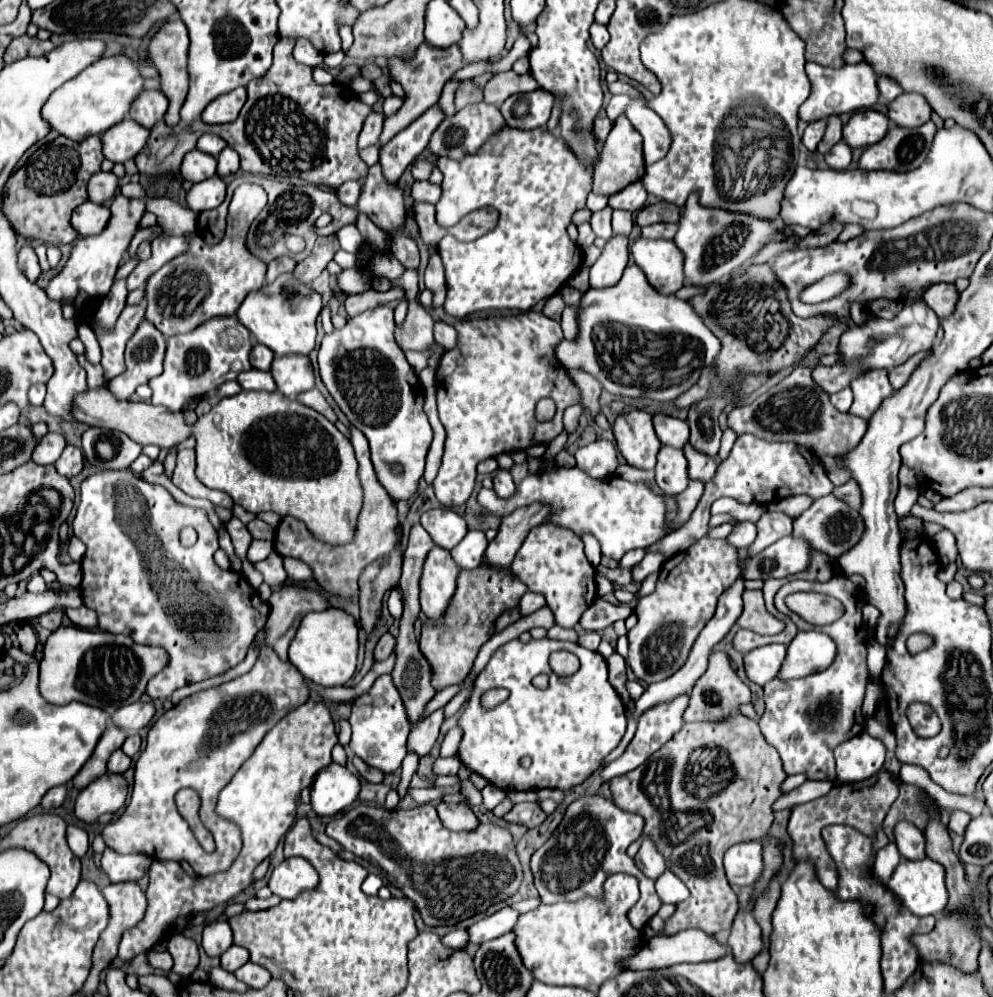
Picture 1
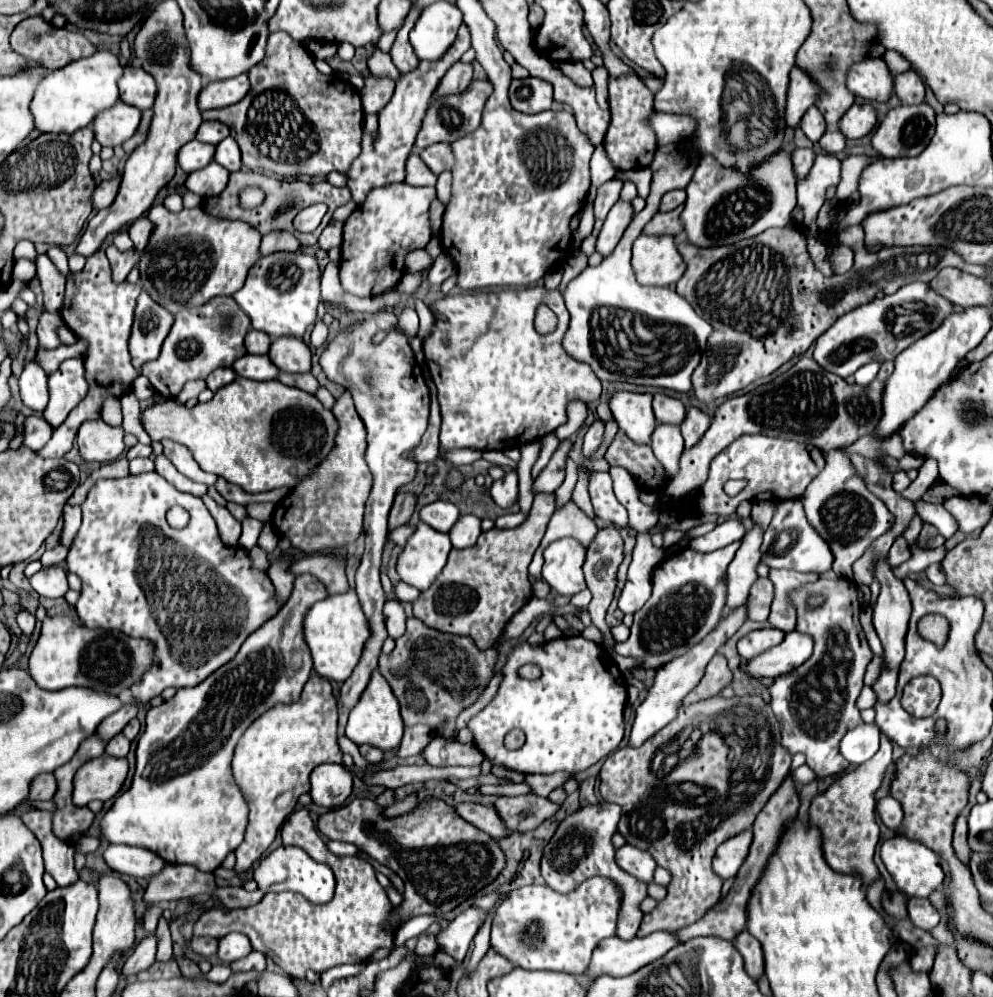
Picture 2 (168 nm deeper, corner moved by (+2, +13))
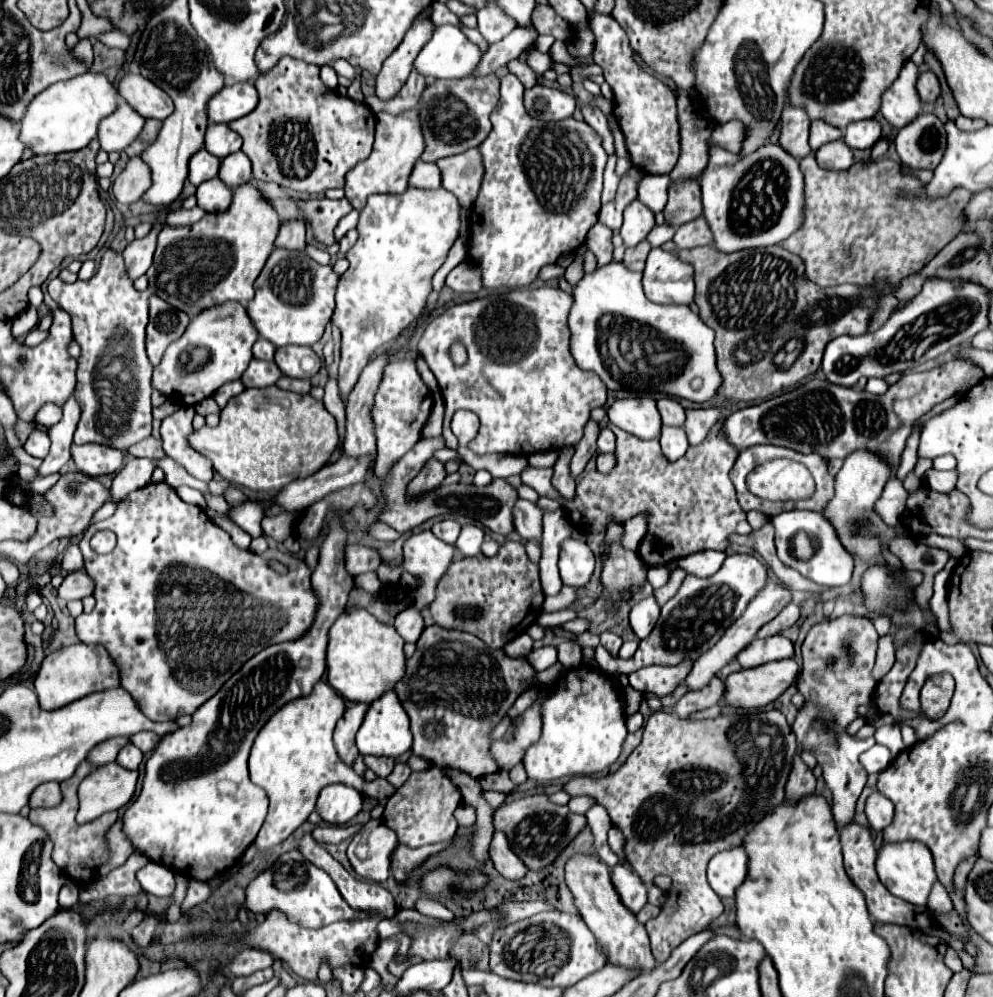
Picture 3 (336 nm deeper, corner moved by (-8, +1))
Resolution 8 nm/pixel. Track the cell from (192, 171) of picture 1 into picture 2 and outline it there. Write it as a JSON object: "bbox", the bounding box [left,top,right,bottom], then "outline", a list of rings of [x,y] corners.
{"bbox":[179,139,215,173],"outline":[[[193,139],[179,149],[179,167],[185,173],[193,173],[193,171],[205,167],[213,159],[213,153],[215,153],[213,145]]]}

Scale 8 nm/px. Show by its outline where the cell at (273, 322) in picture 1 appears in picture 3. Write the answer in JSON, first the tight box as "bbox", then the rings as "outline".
{"bbox":[247,249,339,347],"outline":[[[275,249],[255,279],[255,297],[247,305],[247,313],[259,335],[275,347],[313,345],[331,321],[337,281],[339,275],[331,265],[319,265],[305,251]]]}

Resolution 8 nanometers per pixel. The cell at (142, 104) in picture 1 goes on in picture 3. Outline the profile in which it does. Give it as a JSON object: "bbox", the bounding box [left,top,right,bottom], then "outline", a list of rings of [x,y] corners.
{"bbox":[117,73,173,121],"outline":[[[125,73],[117,83],[117,91],[143,117],[163,121],[173,113],[173,101],[143,75]]]}

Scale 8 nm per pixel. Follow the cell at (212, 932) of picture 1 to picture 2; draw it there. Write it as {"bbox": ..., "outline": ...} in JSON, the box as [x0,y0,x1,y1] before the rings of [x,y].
{"bbox":[191,937,219,957],"outline":[[[193,937],[193,941],[191,941],[191,947],[203,957],[215,955],[217,953],[217,945],[219,945],[219,941],[215,937]]]}

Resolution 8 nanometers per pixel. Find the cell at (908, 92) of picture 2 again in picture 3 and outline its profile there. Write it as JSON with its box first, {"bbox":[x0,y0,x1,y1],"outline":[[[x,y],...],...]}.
{"bbox":[917,71,941,101],"outline":[[[925,71],[919,75],[919,81],[917,81],[917,89],[919,89],[919,95],[921,95],[921,101],[935,101],[941,93],[941,85],[939,85],[939,79],[933,71]]]}

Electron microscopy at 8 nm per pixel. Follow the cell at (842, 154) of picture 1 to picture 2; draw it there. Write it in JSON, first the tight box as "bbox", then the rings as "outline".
{"bbox":[819,129,845,155],"outline":[[[829,129],[829,131],[823,135],[823,139],[819,141],[819,145],[821,145],[821,149],[823,149],[825,153],[835,155],[835,153],[843,151],[843,147],[845,147],[845,137],[843,137],[843,133],[841,133],[839,129]]]}

